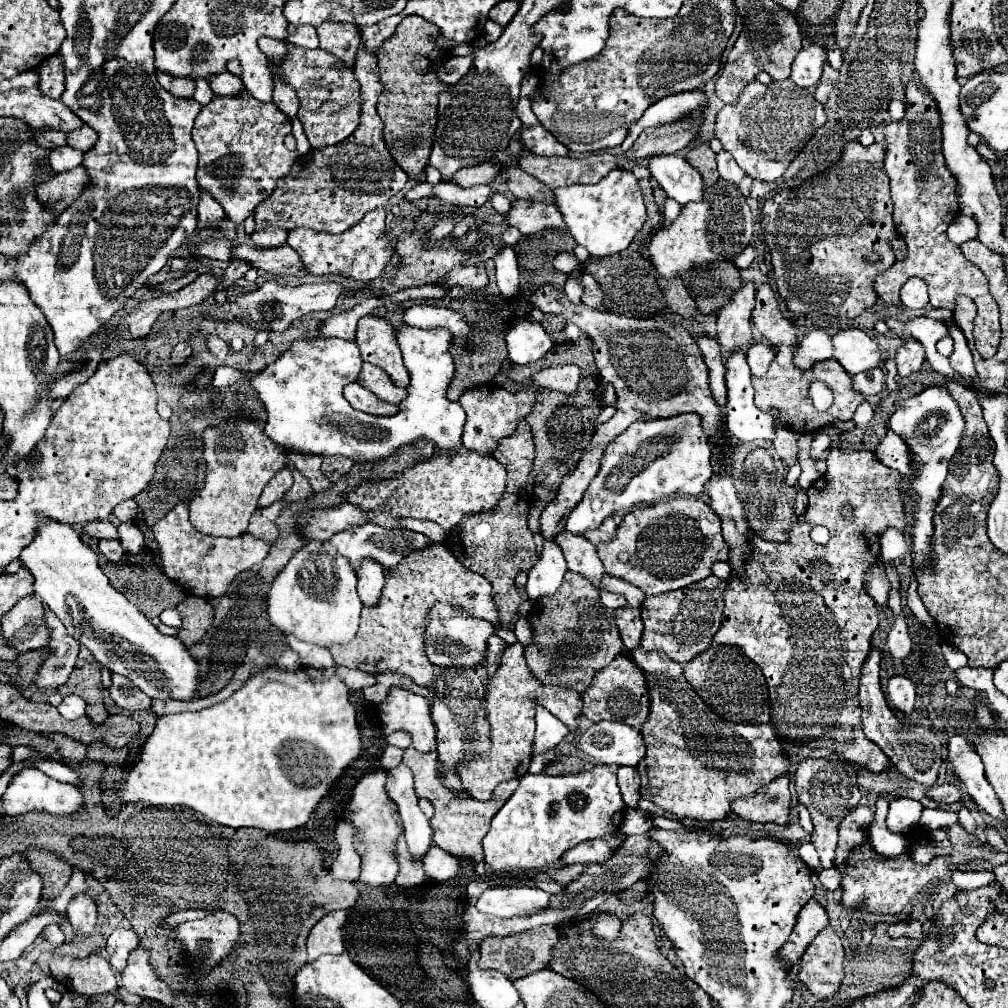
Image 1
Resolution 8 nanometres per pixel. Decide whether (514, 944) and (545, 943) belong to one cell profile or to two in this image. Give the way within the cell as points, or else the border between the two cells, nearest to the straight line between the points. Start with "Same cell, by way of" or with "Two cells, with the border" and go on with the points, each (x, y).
Same cell, by way of (523, 938)

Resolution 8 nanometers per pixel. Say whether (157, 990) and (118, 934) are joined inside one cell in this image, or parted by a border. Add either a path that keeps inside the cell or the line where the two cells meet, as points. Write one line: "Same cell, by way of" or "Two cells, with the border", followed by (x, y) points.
Two cells, with the border (119, 975), (123, 972), (123, 969), (125, 969), (126, 967), (126, 960), (127, 957), (130, 955), (130, 952), (134, 948), (137, 948), (138, 946)

